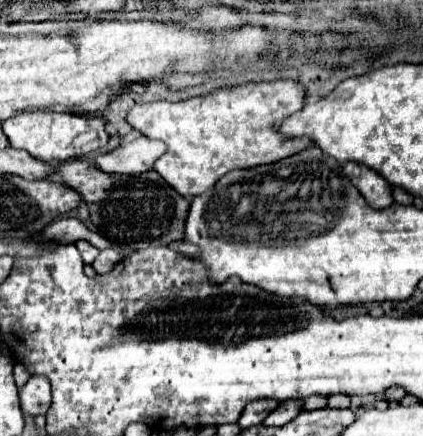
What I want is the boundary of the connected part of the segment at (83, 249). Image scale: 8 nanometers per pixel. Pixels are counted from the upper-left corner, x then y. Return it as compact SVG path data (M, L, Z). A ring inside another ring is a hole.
M79 240L79 242L75 242L75 246L79 248L79 252L81 252L81 256L83 256L85 264L93 262L93 260L97 258L97 254L99 254L99 248L91 246L91 244L89 244L89 242L85 242L85 240Z

